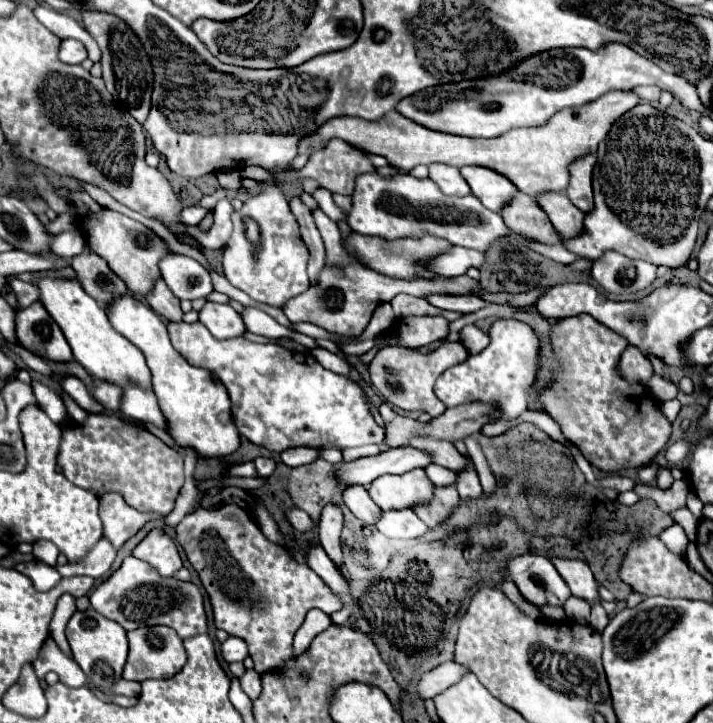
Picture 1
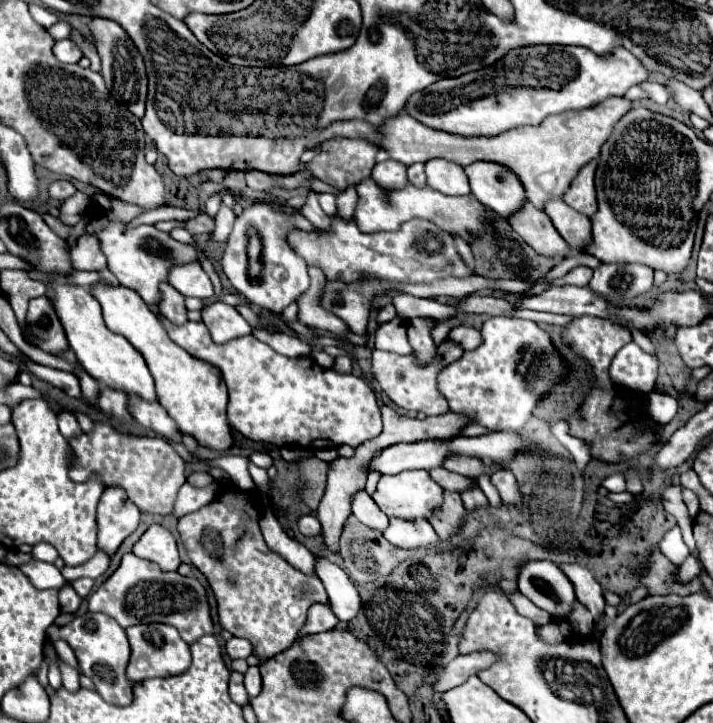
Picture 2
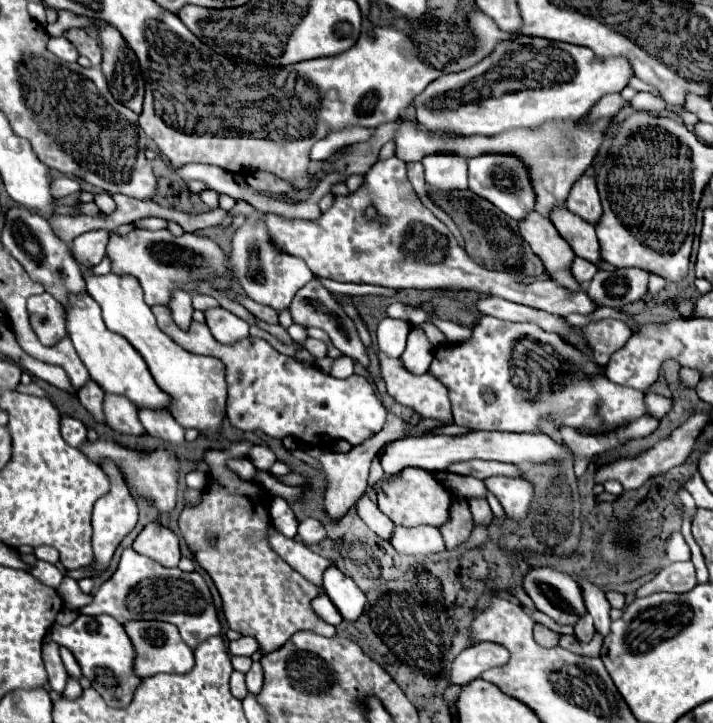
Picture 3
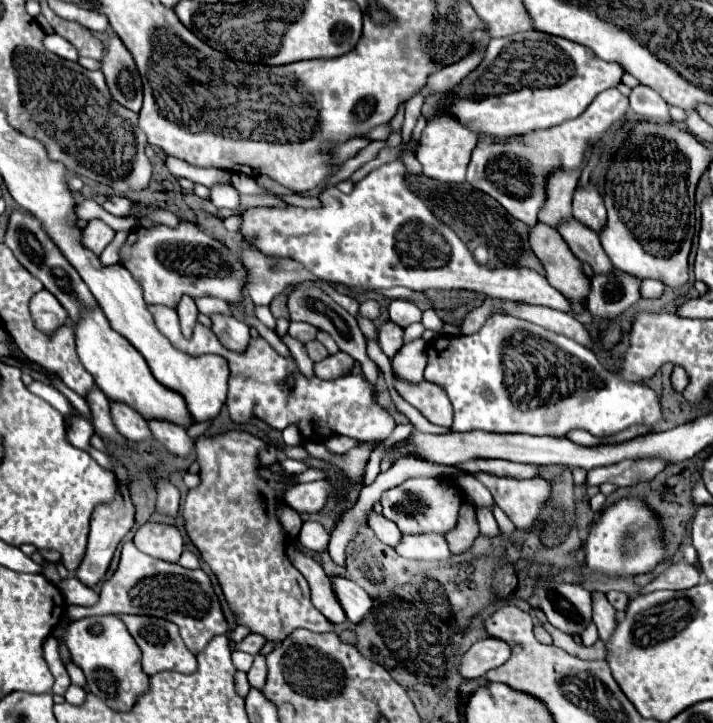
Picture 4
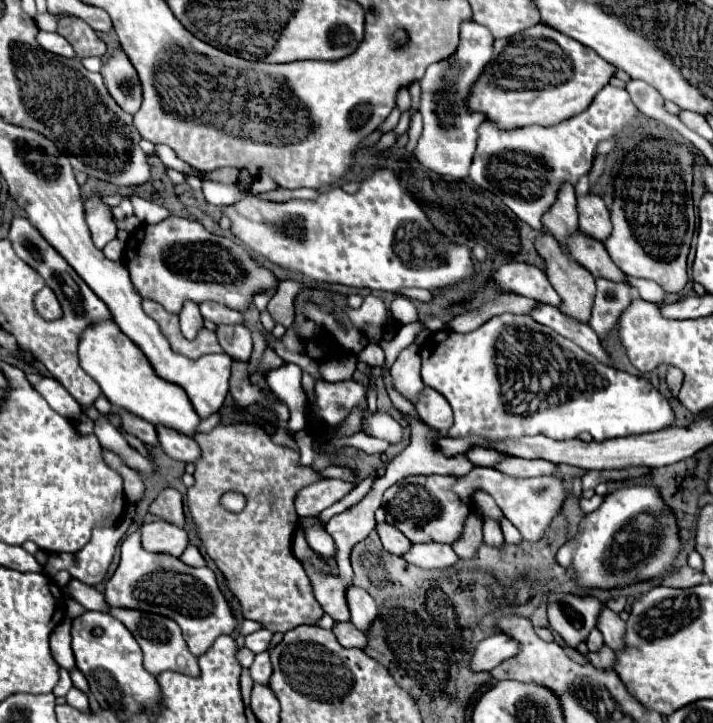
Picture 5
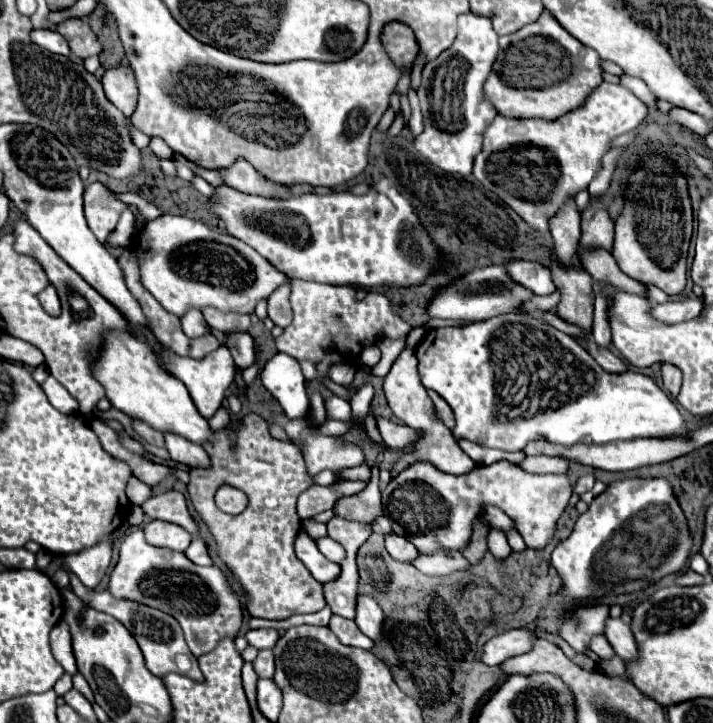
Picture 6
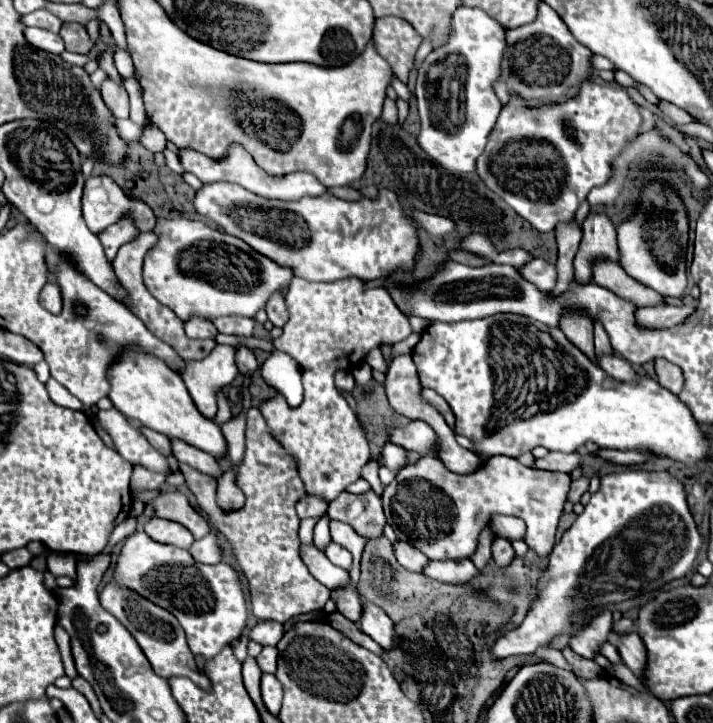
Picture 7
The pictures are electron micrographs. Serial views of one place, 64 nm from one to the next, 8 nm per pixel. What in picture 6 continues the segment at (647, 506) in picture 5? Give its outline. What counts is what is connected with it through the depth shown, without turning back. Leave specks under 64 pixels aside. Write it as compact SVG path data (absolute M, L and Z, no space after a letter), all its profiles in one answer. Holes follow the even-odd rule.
M626 478L614 482L596 496L584 512L570 538L552 552L552 566L562 578L560 592L572 600L602 598L642 590L656 580L678 574L690 558L692 536L684 512L672 498L668 480Z

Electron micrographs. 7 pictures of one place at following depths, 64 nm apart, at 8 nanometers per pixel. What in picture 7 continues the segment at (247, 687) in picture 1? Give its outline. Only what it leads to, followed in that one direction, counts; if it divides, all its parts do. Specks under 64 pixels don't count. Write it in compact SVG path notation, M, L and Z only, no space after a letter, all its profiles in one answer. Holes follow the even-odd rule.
M266 646L266 648L262 648L262 652L260 652L260 656L256 658L256 662L258 662L258 666L260 666L262 672L274 674L274 672L276 672L276 658L278 658L276 648L274 648L274 646Z

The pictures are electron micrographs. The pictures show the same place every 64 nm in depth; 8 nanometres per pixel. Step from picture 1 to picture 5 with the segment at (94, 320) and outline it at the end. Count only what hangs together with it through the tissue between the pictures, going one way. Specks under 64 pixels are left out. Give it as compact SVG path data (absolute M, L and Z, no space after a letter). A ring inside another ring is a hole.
M100 320L84 330L78 346L78 356L84 372L98 382L102 394L116 408L134 412L152 424L158 422L176 428L188 436L194 434L200 418L194 412L188 396L182 392L180 386L168 384L166 380L158 378L142 350L128 336L124 336L112 320Z

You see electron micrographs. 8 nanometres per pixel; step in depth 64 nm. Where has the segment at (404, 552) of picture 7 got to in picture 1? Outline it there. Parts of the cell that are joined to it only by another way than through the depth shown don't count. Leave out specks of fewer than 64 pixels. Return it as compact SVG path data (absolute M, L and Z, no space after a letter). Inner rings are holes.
M348 486L344 490L344 504L356 518L360 518L364 522L374 524L376 516L380 516L380 508L376 508L376 504L372 504L372 498L368 496L364 486Z

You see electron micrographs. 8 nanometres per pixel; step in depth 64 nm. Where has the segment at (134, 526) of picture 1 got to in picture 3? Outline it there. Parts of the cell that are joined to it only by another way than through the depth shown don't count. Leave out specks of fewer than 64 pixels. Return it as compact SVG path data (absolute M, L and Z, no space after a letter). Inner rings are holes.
M110 460L102 462L102 470L108 474L110 478L110 492L106 496L102 496L96 506L94 506L94 516L92 516L92 528L94 528L94 536L92 536L92 546L94 546L94 563L96 564L96 574L93 577L99 576L108 568L114 550L118 548L118 544L122 542L122 538L126 534L130 534L136 526L138 520L138 506L136 500L130 496L120 472L116 470L116 466L110 464Z

